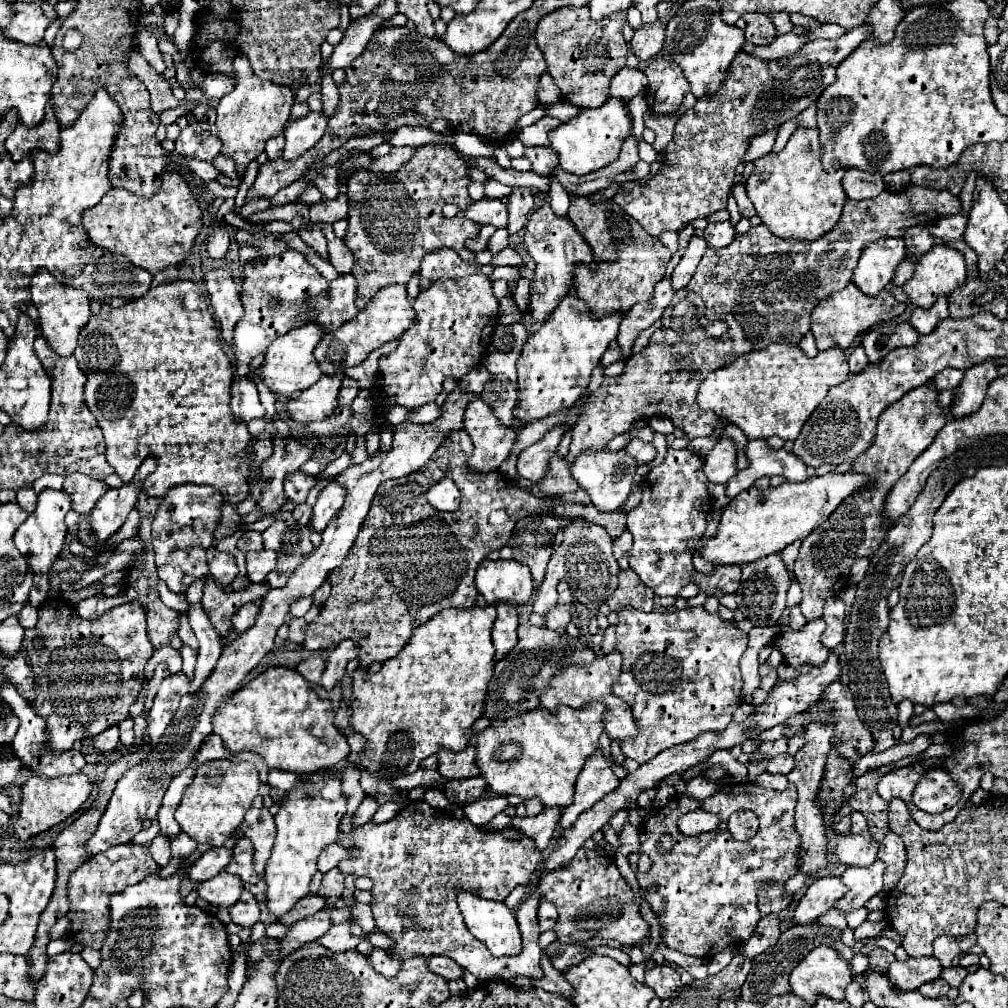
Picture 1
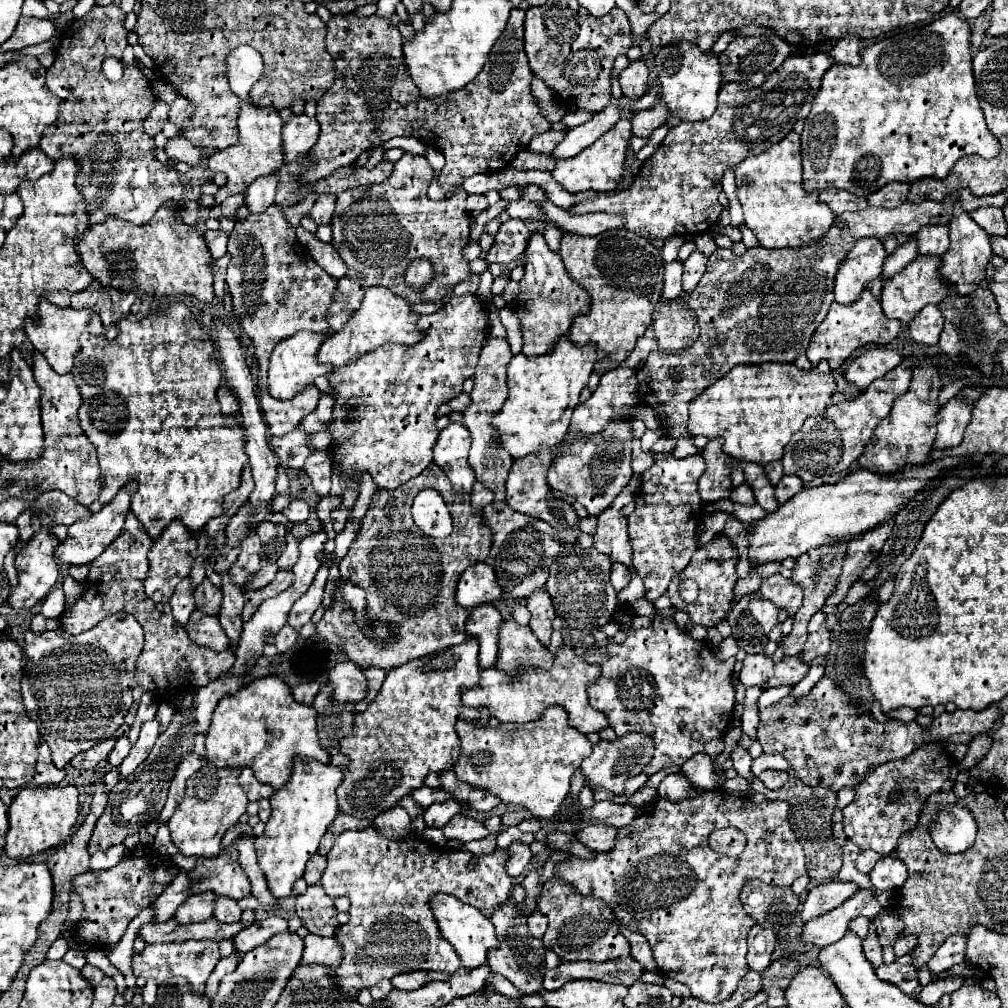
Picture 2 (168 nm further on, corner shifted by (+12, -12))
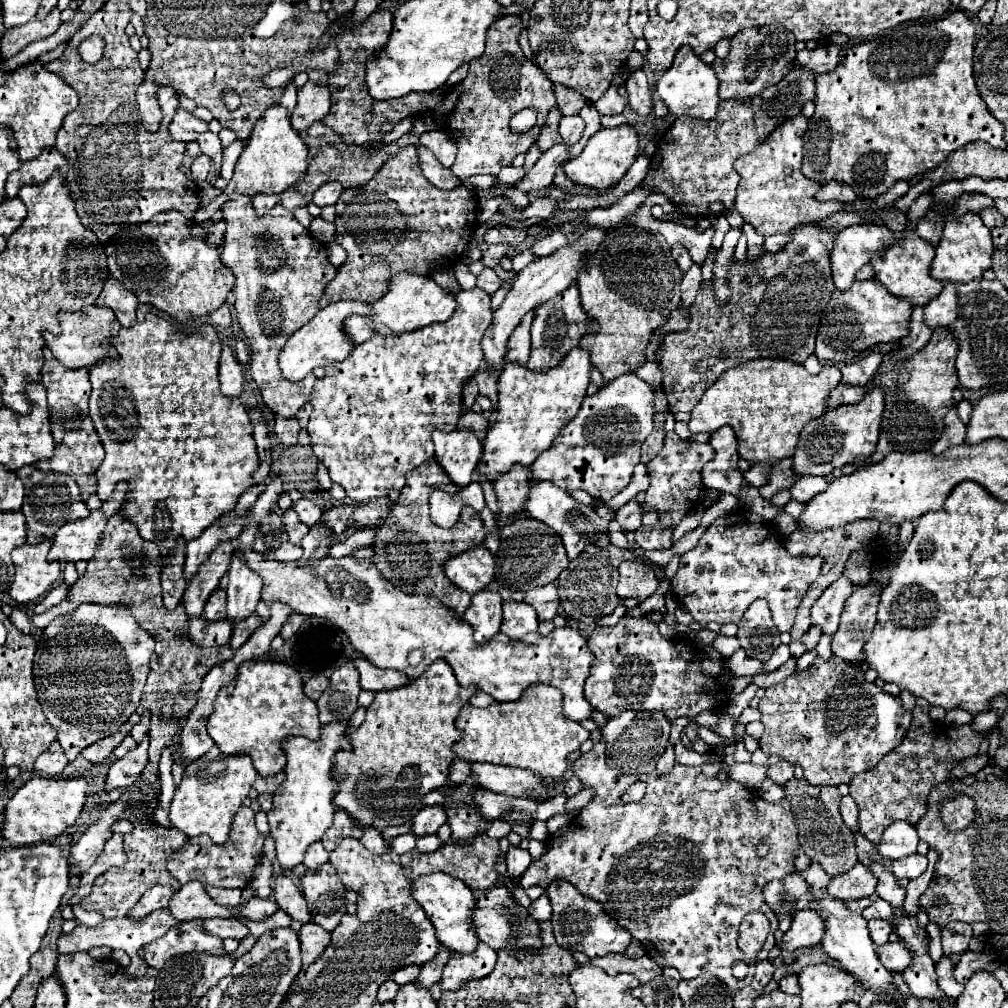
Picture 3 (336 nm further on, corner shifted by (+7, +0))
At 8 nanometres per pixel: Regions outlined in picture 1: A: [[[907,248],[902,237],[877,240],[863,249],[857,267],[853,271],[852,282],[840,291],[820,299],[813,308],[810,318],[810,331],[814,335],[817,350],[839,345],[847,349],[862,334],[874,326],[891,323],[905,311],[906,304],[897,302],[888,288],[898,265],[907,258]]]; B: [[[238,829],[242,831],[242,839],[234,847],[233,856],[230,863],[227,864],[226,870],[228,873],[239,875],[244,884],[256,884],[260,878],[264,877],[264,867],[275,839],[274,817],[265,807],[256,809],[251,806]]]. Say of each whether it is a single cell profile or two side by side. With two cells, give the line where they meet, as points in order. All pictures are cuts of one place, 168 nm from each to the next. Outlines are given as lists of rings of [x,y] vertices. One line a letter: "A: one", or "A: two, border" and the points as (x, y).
A: two, border (851, 282), (862, 292), (871, 296), (874, 296), (883, 288), (887, 289)
B: two, border (242, 836), (246, 836), (252, 843), (253, 867), (260, 877)

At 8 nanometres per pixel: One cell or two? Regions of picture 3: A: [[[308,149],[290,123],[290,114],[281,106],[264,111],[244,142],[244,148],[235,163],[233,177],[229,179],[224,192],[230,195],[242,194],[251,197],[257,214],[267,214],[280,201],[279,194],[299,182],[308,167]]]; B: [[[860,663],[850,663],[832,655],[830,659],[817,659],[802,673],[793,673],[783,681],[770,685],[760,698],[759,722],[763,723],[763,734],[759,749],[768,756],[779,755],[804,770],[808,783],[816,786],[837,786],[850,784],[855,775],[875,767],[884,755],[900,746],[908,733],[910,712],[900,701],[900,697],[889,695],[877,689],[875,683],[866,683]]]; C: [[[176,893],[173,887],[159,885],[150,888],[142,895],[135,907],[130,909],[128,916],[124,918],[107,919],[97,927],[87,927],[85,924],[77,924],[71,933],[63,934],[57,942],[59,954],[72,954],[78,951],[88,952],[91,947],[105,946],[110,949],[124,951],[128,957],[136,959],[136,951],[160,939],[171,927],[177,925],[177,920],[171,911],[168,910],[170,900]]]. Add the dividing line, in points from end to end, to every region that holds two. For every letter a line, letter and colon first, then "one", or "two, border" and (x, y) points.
A: two, border (278, 194), (255, 193), (251, 197)
B: one
C: two, border (167, 908), (152, 910), (138, 920), (126, 916)

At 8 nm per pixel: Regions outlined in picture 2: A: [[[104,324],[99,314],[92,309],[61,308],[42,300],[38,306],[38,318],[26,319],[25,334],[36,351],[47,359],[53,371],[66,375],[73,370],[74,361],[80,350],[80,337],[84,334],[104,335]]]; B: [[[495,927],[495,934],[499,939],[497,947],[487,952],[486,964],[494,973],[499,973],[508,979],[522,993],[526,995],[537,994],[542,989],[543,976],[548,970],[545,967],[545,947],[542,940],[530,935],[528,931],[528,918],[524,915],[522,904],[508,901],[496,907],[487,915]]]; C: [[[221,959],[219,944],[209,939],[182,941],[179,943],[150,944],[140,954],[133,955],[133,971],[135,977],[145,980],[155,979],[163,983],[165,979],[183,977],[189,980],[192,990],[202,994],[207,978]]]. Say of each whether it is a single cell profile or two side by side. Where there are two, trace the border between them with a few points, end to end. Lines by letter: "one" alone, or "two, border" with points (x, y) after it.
A: one
B: one
C: one

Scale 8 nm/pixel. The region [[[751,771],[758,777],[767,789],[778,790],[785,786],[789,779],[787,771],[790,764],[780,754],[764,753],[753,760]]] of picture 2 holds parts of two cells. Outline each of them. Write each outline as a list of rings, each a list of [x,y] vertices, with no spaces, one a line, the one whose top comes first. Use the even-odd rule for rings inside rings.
[[[764,753],[753,760],[753,765],[751,766],[751,771],[754,777],[758,777],[762,771],[767,769],[776,769],[789,771],[790,764],[780,754],[767,754]]]
[[[767,769],[758,775],[758,779],[764,783],[767,789],[778,790],[785,786],[789,779],[789,774],[784,770]]]

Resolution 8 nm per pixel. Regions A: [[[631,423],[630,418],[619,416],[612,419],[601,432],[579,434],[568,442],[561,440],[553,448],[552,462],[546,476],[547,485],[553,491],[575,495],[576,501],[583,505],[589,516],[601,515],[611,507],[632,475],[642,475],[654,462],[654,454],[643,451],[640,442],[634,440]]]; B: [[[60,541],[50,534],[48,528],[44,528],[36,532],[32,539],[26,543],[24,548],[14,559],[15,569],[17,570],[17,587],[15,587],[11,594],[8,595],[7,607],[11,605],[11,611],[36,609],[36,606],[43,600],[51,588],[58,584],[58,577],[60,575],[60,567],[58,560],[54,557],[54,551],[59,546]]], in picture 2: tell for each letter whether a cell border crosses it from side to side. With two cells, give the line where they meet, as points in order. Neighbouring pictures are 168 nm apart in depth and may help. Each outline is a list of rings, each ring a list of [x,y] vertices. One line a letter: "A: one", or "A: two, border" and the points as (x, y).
A: two, border (635, 441), (631, 446), (630, 463), (631, 469), (634, 472)
B: one

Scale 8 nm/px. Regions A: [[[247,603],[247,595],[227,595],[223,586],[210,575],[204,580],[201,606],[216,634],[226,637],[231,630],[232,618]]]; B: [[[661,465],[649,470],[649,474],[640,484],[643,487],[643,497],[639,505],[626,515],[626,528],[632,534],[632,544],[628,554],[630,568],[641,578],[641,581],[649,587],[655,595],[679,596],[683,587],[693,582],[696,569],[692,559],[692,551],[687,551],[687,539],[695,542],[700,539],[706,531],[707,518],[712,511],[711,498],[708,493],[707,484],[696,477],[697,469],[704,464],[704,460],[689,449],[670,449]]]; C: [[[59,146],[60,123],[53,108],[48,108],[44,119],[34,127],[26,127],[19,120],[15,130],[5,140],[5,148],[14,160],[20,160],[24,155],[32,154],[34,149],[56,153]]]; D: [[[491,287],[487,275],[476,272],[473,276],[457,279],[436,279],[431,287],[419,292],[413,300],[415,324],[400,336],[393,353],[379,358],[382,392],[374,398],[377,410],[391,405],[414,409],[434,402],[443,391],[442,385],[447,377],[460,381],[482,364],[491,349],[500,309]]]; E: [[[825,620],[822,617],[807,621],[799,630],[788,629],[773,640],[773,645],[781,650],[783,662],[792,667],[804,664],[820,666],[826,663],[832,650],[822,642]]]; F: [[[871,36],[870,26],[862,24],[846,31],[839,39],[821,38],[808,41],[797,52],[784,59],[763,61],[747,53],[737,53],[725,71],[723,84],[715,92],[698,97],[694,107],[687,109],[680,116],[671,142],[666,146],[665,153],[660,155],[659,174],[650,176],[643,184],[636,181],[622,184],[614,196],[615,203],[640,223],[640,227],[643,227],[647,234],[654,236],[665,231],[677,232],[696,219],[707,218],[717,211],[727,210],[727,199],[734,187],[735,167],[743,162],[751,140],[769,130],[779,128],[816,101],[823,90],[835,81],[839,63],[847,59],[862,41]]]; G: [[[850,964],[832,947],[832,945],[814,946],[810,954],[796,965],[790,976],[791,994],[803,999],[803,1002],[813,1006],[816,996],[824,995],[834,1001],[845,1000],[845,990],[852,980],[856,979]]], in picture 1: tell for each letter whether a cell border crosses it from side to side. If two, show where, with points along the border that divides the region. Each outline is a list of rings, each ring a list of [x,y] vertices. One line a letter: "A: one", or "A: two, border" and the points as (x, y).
A: one
B: one
C: one
D: one
E: one
F: one
G: one

